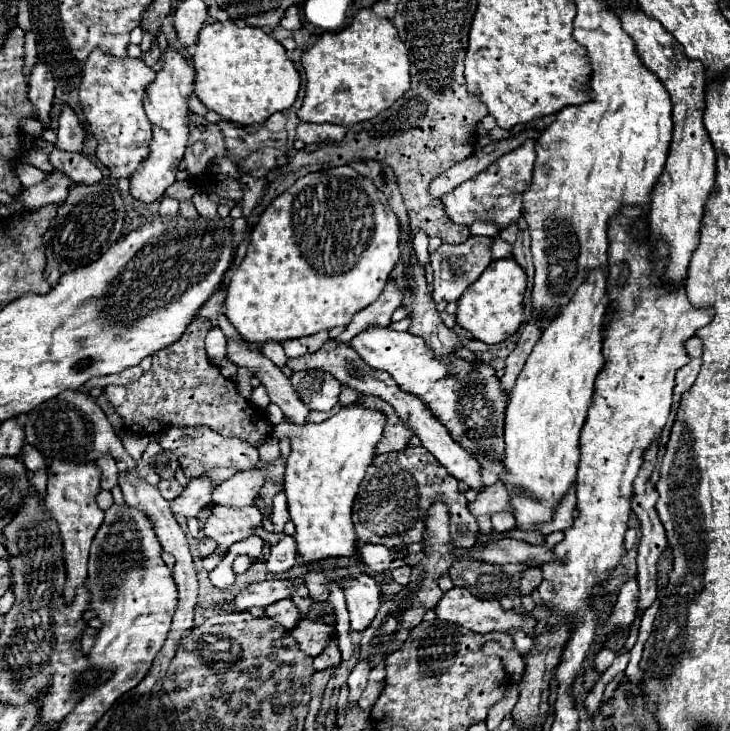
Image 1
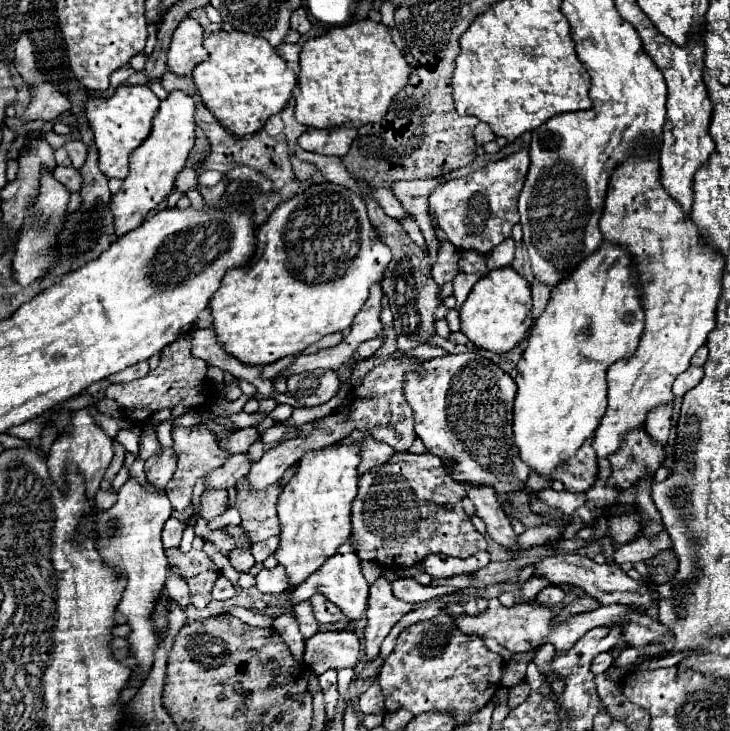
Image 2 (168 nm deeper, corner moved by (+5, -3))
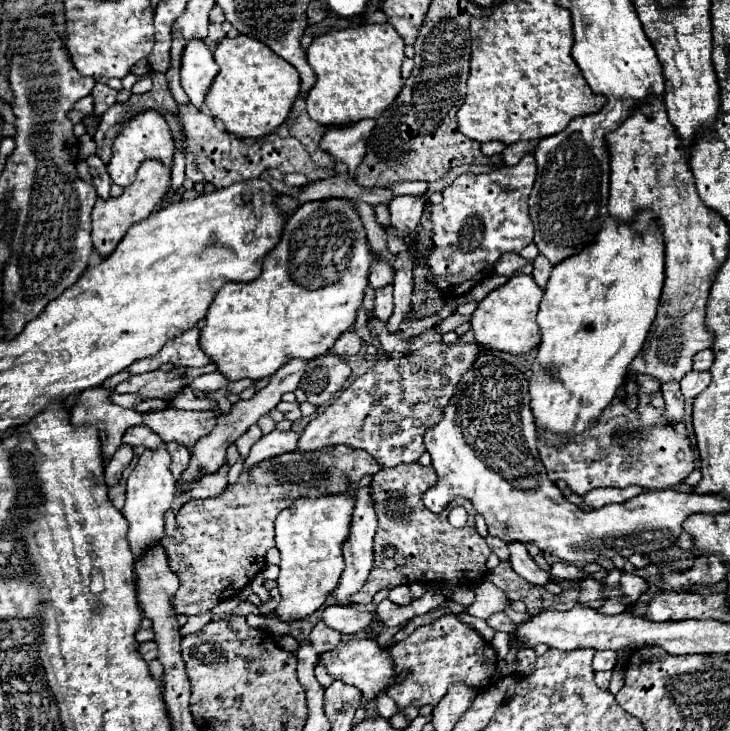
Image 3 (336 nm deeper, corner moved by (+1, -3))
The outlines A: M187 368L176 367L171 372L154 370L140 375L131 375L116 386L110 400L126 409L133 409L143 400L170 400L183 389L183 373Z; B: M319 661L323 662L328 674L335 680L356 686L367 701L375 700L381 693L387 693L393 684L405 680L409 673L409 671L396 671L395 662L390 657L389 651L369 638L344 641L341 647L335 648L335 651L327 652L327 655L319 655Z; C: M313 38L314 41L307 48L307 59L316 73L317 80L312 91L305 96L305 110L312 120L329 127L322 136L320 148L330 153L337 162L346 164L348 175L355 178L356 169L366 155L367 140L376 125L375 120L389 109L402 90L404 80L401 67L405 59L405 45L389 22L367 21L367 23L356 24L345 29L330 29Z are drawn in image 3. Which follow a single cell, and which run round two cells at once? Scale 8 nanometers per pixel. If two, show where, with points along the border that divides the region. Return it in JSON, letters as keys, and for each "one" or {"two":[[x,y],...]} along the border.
{"A":{"two":[[115,392],[138,393],[144,399]]},"B":"one","C":{"two":[[374,121],[371,118],[365,118],[353,123],[329,127]]}}

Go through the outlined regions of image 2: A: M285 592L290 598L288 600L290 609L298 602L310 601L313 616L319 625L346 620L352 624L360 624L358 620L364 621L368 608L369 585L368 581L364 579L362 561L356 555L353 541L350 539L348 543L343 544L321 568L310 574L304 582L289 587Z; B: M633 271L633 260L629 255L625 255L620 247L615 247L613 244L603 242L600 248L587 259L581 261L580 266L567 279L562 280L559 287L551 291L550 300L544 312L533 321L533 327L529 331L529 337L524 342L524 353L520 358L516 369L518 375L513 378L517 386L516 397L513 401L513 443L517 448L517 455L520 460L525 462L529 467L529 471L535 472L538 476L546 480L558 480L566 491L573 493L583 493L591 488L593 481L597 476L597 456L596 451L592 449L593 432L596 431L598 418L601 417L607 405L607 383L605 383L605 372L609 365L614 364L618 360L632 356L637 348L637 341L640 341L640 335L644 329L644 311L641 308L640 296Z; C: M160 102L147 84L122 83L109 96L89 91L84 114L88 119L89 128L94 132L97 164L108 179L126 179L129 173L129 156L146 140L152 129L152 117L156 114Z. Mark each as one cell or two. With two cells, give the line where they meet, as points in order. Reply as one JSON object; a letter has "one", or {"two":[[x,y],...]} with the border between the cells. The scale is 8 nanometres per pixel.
{"A":{"two":[[310,600],[309,598],[314,593],[322,593],[341,611],[346,619]]},"B":{"two":[[592,437],[590,436],[573,455],[554,471],[551,476],[552,480]]},"C":"one"}

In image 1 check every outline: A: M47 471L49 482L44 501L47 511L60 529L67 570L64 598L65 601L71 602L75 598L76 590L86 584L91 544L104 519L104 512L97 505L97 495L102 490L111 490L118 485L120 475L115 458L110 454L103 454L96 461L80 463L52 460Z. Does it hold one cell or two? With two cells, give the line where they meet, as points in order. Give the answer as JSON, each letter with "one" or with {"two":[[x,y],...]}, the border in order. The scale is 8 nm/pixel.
{"A":{"two":[[96,461],[96,467],[101,474],[100,487],[102,489]]}}

